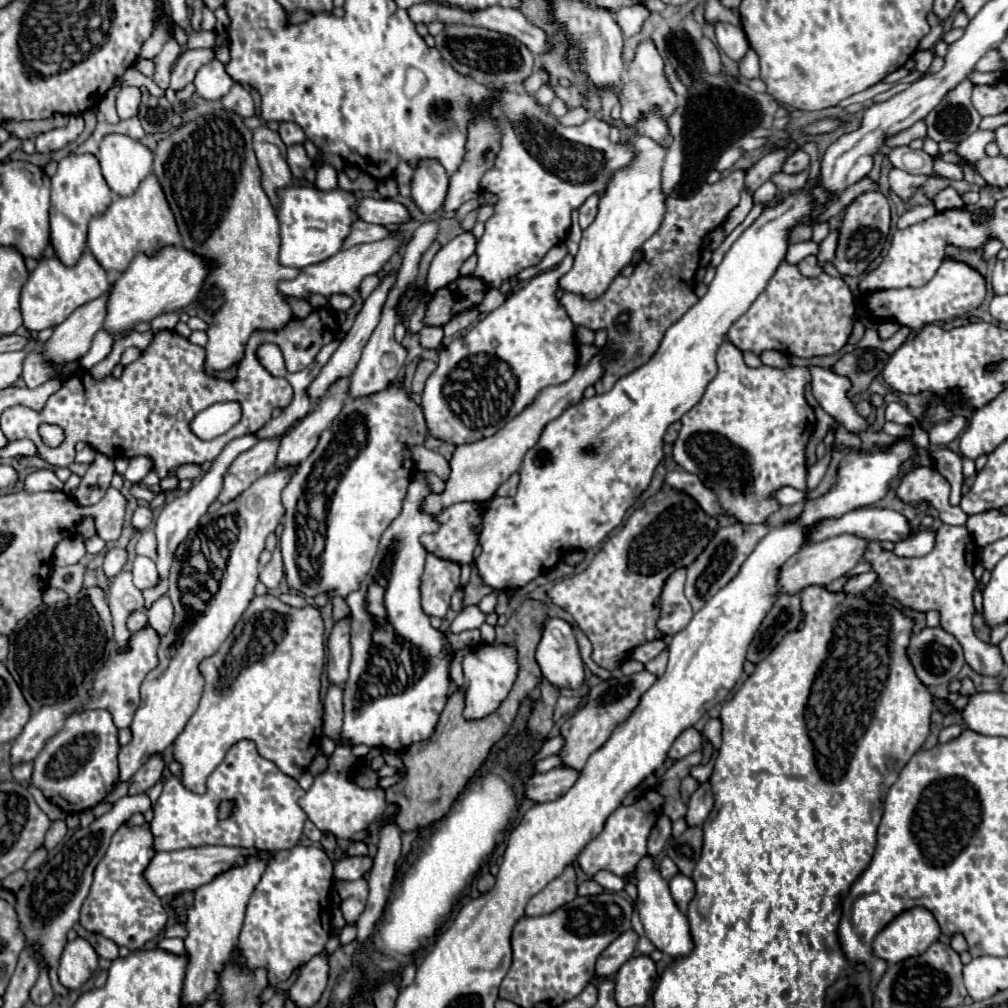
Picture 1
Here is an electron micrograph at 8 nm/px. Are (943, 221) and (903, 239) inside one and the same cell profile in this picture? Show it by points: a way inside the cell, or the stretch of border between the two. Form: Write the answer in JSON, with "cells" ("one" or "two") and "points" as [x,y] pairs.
{"cells":"one","points":[[904,239]]}

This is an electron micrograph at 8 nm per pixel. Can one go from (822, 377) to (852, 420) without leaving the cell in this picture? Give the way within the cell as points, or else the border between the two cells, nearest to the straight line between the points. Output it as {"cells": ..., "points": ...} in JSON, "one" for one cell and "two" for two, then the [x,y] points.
{"cells":"one","points":[[836,383]]}

